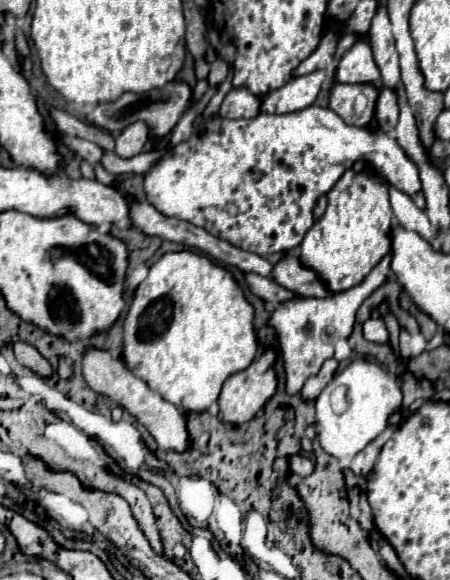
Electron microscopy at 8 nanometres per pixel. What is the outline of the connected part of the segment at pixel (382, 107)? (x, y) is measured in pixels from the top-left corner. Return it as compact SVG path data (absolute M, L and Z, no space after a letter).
M382 87L376 99L376 109L374 109L378 131L382 131L380 121L398 121L398 113L400 111L396 111L396 91L388 91L388 87Z

